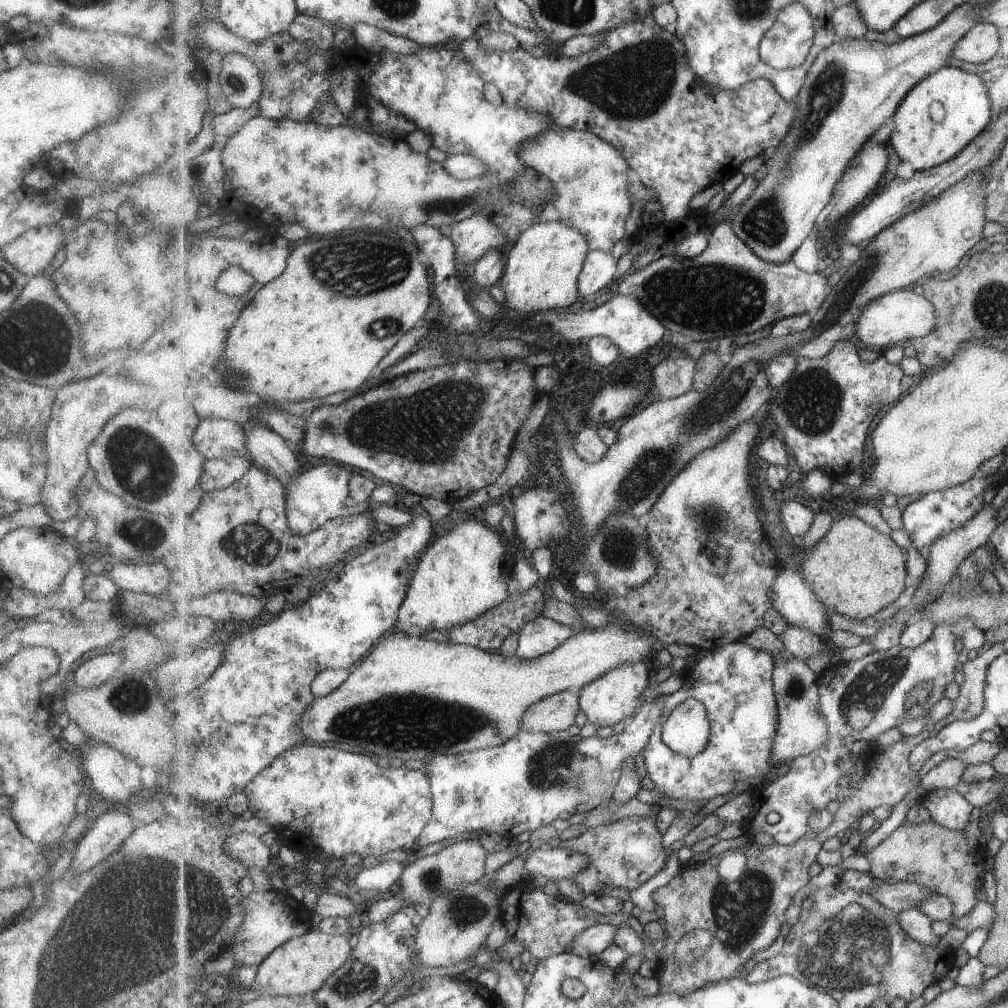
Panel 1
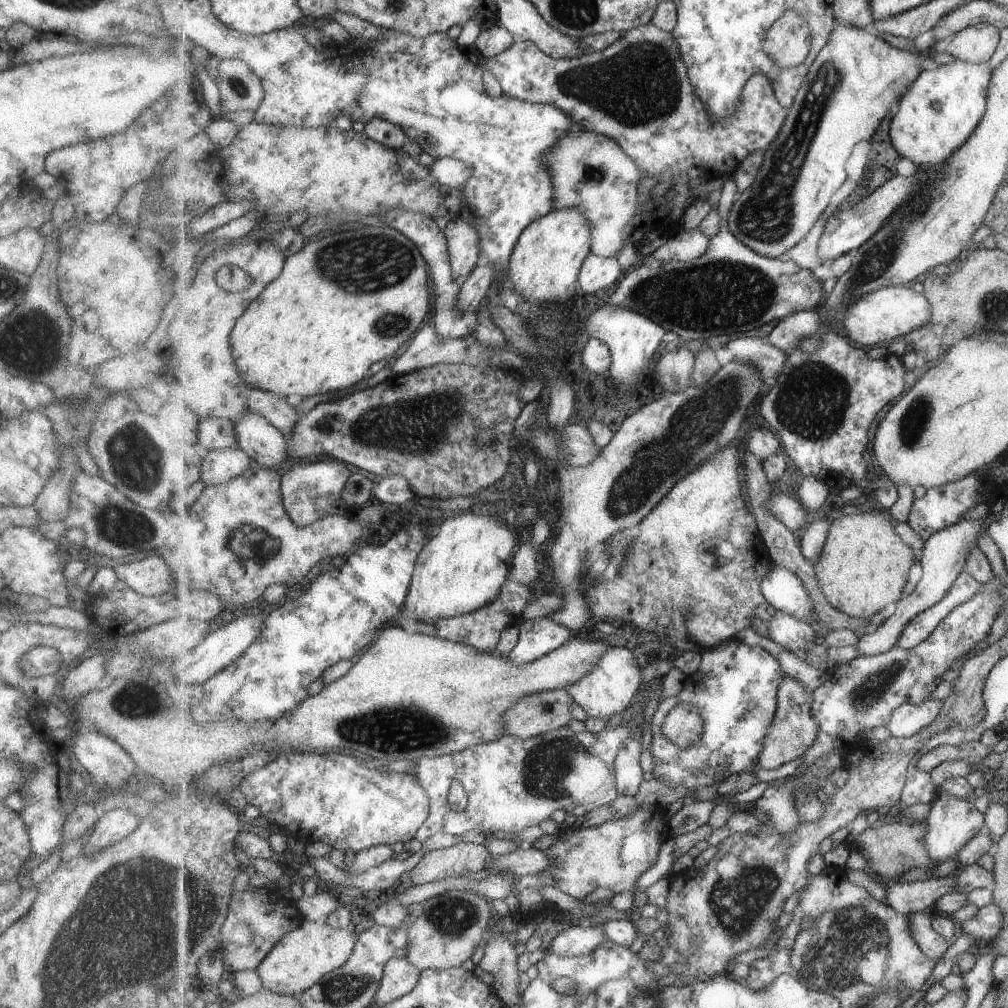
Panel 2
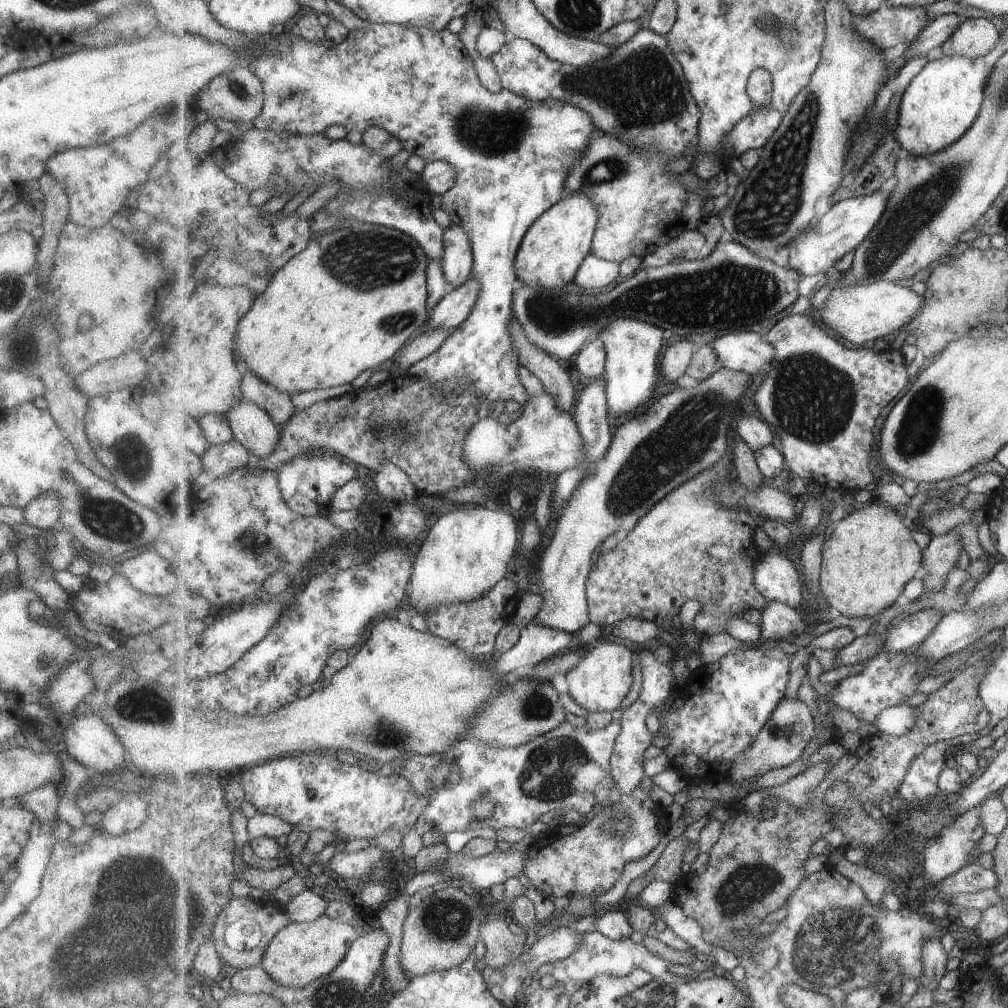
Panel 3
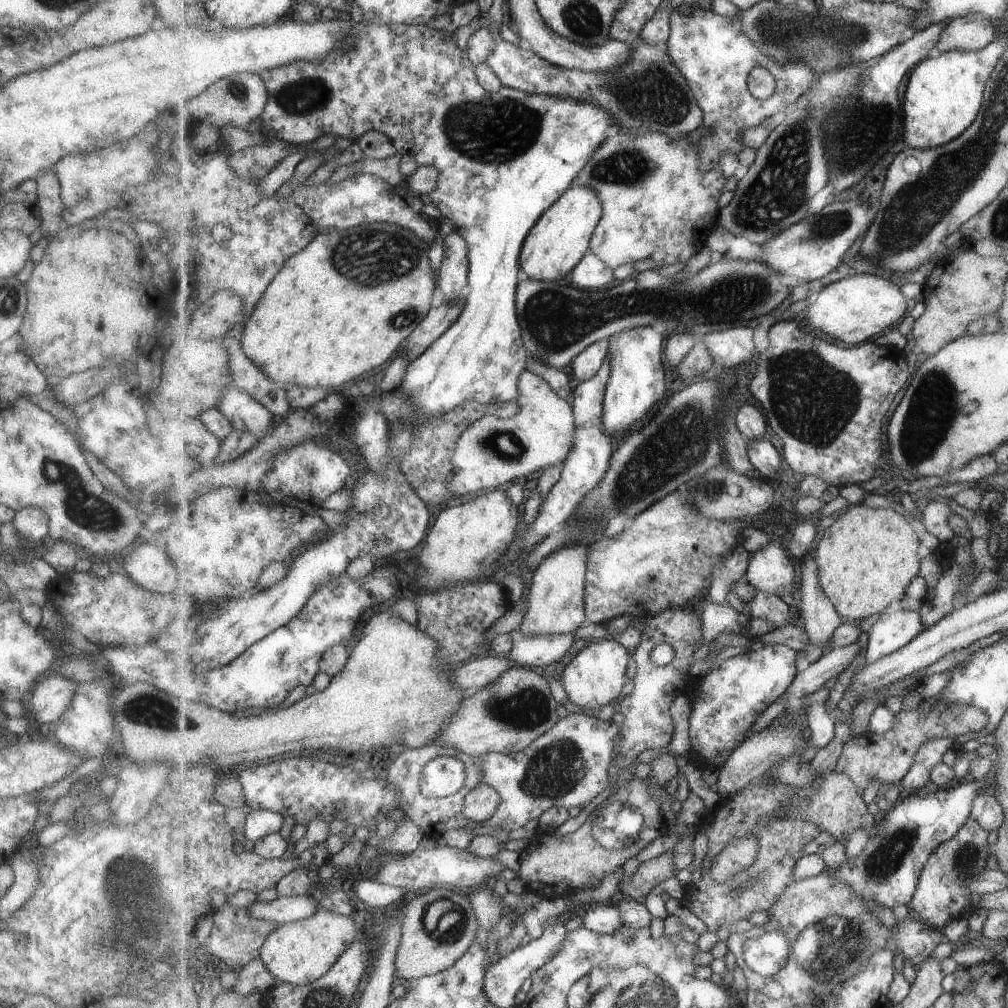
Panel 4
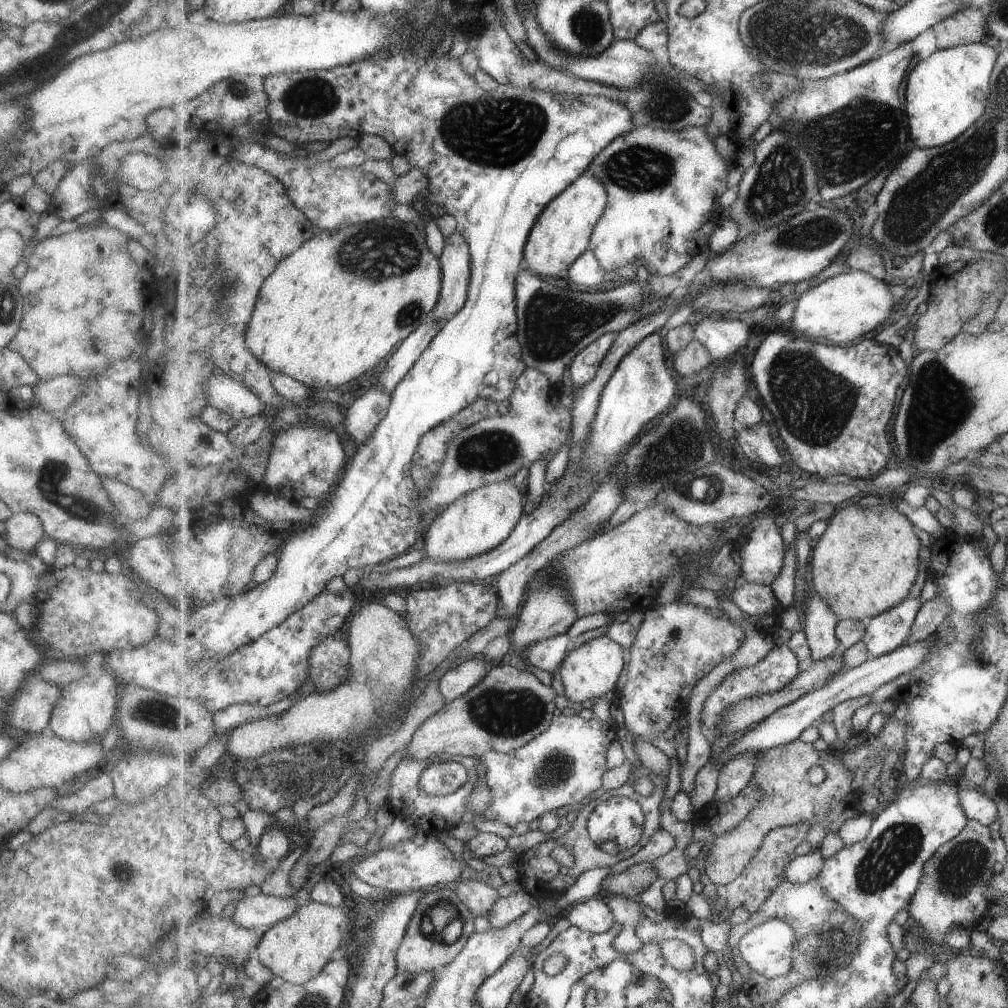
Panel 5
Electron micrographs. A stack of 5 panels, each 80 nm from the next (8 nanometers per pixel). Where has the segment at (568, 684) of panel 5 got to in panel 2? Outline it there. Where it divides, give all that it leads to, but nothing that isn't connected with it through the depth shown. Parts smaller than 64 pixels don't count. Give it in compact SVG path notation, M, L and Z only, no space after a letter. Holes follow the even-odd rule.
M610 646L591 674L569 685L566 689L570 692L572 700L583 708L588 718L600 718L607 721L615 714L621 716L631 706L633 698L637 696L643 684L643 676L641 676L643 665L642 657L633 654L633 649Z

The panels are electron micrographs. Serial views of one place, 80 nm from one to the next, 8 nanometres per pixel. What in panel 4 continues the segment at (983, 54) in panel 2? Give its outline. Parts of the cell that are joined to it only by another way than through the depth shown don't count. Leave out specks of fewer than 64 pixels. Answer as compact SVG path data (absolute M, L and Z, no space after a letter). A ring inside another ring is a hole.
M969 13L951 20L942 30L940 41L936 44L941 53L954 50L980 51L997 38L996 21L983 13Z

